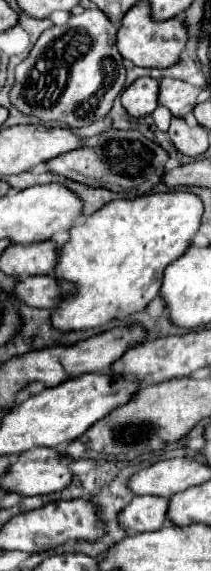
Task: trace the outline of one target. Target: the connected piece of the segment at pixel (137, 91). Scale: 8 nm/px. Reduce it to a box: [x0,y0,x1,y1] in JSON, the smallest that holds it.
[121,77,159,117]

